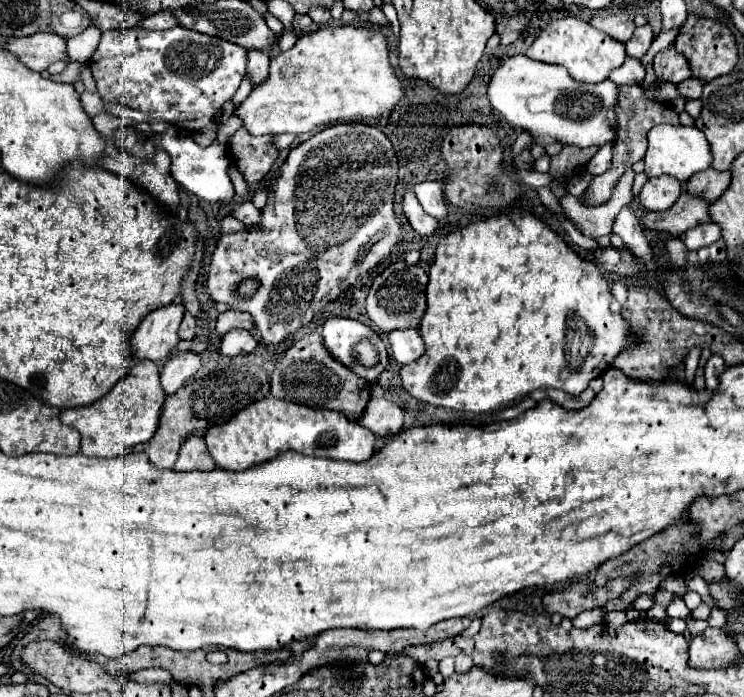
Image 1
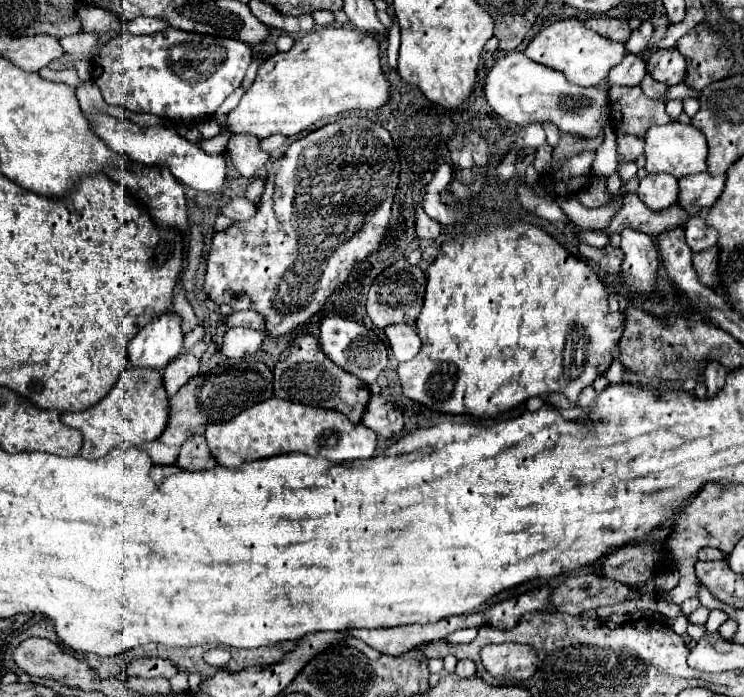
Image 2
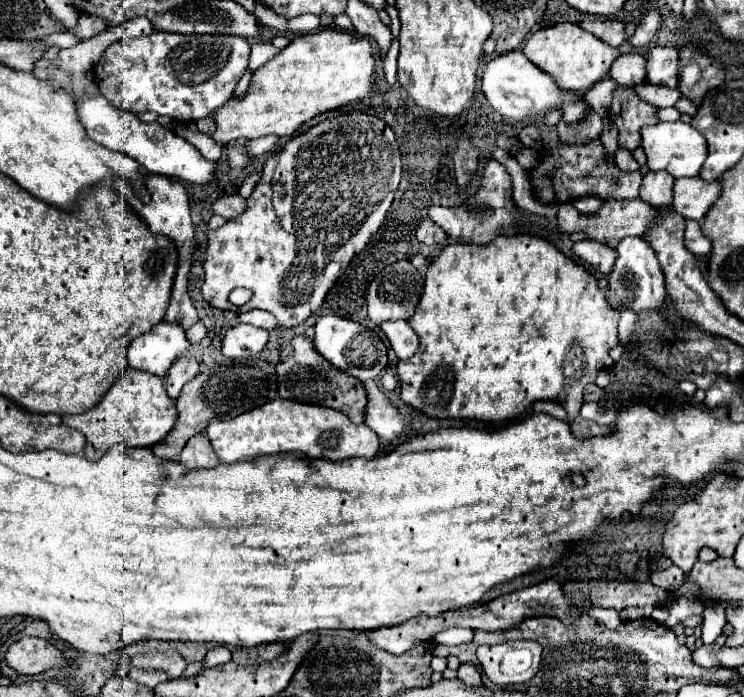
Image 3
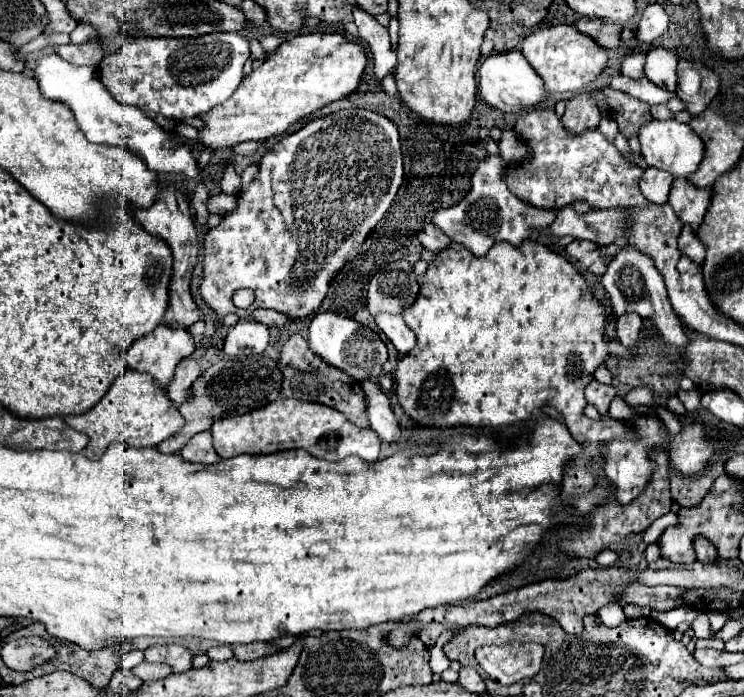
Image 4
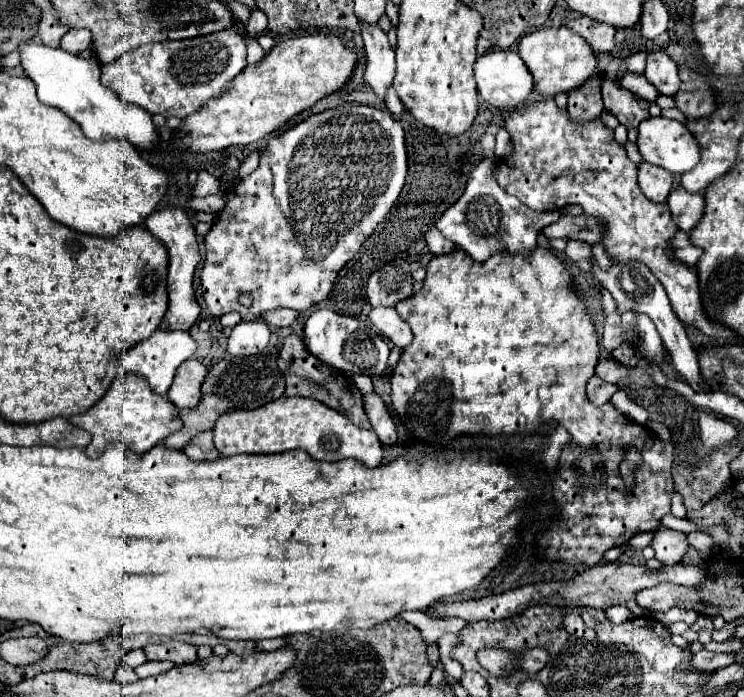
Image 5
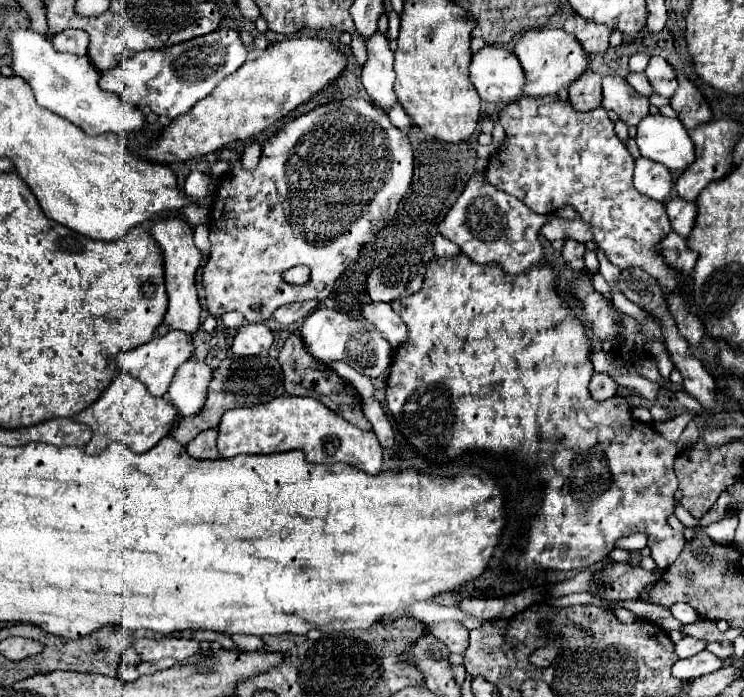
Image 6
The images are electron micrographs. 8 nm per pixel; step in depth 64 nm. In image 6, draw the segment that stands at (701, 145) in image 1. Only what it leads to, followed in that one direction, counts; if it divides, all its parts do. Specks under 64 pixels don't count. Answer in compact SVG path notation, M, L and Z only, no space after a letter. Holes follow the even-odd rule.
M648 114L638 124L636 142L644 158L660 162L672 172L684 170L696 160L694 144L678 118Z

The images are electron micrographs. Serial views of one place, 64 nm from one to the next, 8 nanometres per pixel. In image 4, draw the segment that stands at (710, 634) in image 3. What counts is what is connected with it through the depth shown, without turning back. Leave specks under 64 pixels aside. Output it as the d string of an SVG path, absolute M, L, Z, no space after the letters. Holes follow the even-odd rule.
M708 612L708 618L710 618L710 632L716 634L728 620L728 614L726 612Z

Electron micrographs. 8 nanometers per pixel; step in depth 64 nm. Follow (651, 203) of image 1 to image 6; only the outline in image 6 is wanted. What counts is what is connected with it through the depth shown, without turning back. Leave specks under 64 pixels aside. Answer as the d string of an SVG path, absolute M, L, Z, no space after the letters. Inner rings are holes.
M638 158L634 170L634 186L648 198L664 202L674 182L670 170L664 168L664 164L656 164L648 158Z

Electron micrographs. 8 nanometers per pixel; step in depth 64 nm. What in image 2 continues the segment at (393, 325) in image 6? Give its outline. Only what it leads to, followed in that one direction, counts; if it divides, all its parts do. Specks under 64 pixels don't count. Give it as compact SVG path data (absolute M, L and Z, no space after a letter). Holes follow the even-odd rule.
M394 324L386 328L386 336L390 342L390 348L396 356L398 362L406 362L412 360L418 352L420 352L420 336L416 332L414 326L410 324Z

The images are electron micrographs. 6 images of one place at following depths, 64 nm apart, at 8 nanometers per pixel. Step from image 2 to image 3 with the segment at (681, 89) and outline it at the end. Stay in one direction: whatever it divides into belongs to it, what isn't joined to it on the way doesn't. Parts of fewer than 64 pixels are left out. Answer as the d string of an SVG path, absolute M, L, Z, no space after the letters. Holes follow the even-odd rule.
M642 82L642 84L634 86L634 88L636 88L636 92L638 92L644 100L648 100L650 104L660 106L660 108L664 108L664 106L674 106L674 104L682 98L682 92L680 92L678 88L654 86L654 84L650 84L650 82Z

